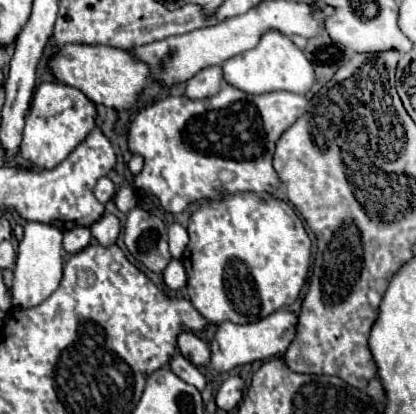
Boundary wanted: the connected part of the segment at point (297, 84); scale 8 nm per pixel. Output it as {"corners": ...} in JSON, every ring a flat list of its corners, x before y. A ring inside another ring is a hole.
{"corners":[[274,29,266,31,254,49,224,61,222,75,224,75,226,83,230,83,236,89,250,93,250,95,262,95,262,93,270,93,270,91,290,91,290,93,304,95,314,83,312,63,286,35,282,35,280,31,274,31]]}

